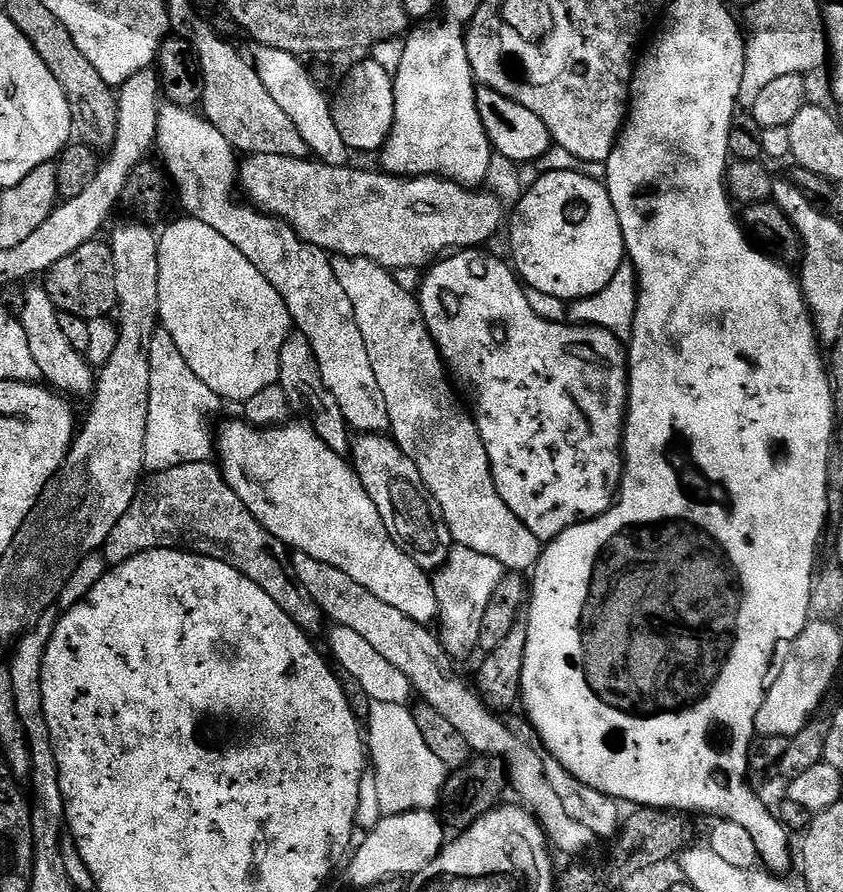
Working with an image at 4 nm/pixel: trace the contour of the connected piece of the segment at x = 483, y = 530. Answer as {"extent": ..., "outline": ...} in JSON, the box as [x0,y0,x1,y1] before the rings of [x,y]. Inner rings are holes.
{"extent":[332,256,542,573],"outline":[[[336,256],[332,260],[332,268],[353,306],[358,330],[362,330],[362,338],[370,354],[370,366],[374,370],[374,378],[378,378],[380,398],[388,415],[391,439],[418,466],[418,474],[422,474],[422,482],[438,509],[443,527],[444,524],[448,527],[449,534],[456,539],[455,543],[459,547],[494,558],[509,573],[527,573],[535,569],[537,560],[542,556],[542,542],[534,538],[530,530],[526,530],[524,523],[496,493],[486,446],[476,429],[473,413],[460,405],[452,389],[453,381],[446,375],[446,365],[426,326],[419,299],[413,293],[402,290],[394,282],[389,269],[361,256]]]}

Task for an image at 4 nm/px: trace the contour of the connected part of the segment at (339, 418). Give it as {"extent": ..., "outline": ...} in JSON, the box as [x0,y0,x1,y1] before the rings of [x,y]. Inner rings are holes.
{"extent":[278,332,350,454],"outline":[[[299,332],[291,333],[284,340],[282,350],[279,352],[279,381],[278,383],[286,390],[293,407],[300,410],[304,408],[309,412],[311,427],[320,438],[335,452],[344,454],[350,448],[350,432],[333,395],[326,390],[322,382],[321,372],[318,370],[317,360],[313,356],[309,340]]]}

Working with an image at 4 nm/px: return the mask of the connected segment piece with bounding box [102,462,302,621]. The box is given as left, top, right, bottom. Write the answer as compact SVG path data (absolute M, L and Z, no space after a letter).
M215 463L183 464L151 473L137 487L126 514L118 518L118 526L110 530L102 555L109 565L115 566L159 548L178 548L234 566L254 586L266 590L291 620L301 619L302 589L292 574L289 549L250 514L242 498L230 490L224 473Z

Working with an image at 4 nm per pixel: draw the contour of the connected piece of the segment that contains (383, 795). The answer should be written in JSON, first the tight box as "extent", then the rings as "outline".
{"extent":[366,701,447,814],"outline":[[[371,701],[368,707],[366,752],[370,760],[372,756],[372,776],[376,779],[376,804],[380,814],[435,809],[447,780],[444,764],[424,749],[424,735],[405,715],[405,705]]]}

